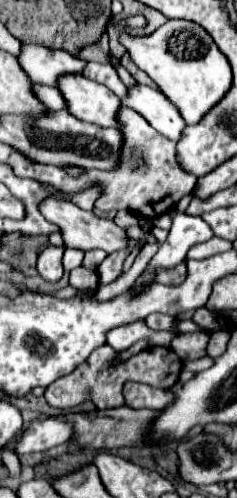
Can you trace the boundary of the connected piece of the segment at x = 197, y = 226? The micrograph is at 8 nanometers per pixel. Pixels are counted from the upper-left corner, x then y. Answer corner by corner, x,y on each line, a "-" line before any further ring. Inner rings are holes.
174,214
172,230
170,230
166,242
160,244
160,250
156,252
156,256
148,264
146,272
136,280
134,286
150,284
156,268
172,268
172,266
180,264
192,246
202,244
202,242
210,240
212,236
214,236
214,232
200,216

